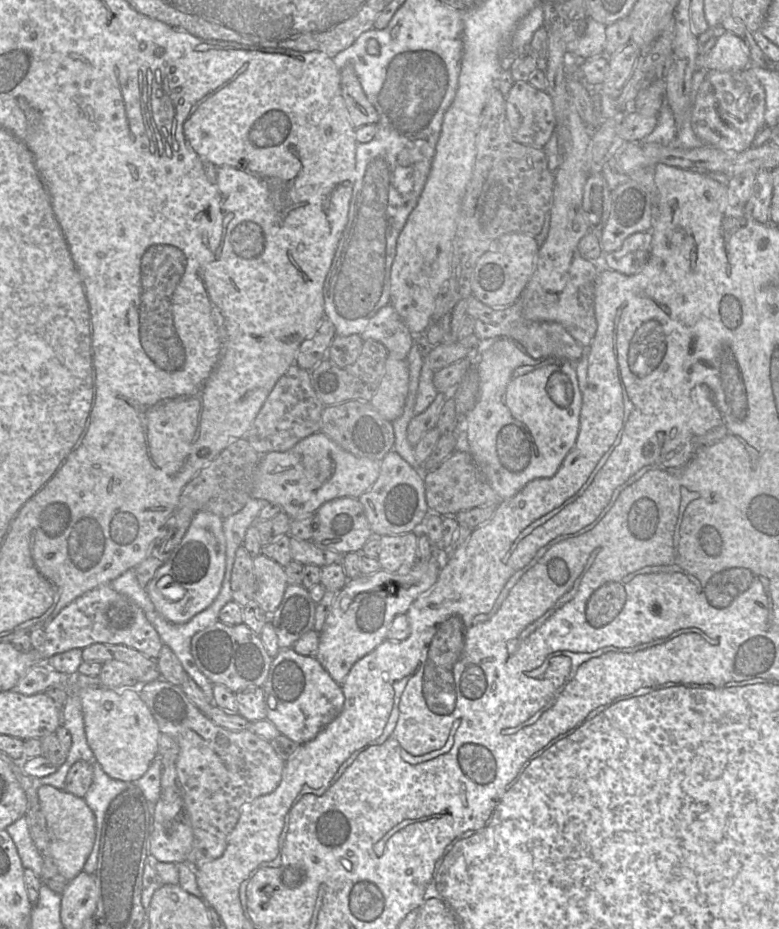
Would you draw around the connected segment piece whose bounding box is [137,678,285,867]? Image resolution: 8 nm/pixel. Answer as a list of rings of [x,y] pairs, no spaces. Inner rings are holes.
[[[164,679],[140,684],[137,690],[150,709],[162,734],[168,734],[179,744],[176,761],[177,780],[188,810],[195,837],[188,864],[192,867],[221,857],[243,809],[256,798],[273,792],[281,782],[285,760],[275,752],[269,740],[250,730],[232,731],[215,724],[184,693],[180,685]]]

